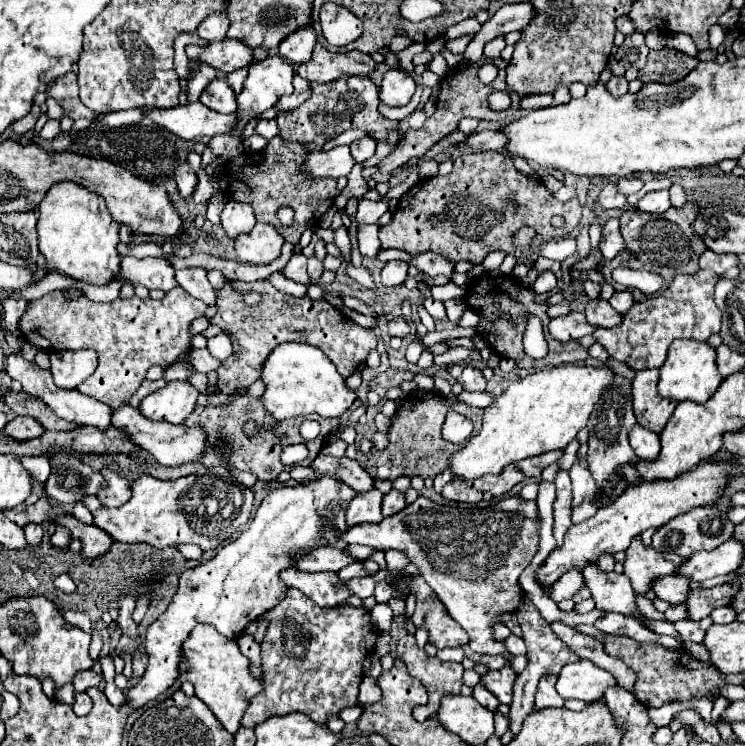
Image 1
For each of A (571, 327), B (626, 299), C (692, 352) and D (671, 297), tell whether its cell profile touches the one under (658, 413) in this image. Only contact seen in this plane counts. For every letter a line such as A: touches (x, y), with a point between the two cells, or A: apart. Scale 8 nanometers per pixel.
A: apart
B: apart
C: touches (659, 393)
D: touches (647, 368)

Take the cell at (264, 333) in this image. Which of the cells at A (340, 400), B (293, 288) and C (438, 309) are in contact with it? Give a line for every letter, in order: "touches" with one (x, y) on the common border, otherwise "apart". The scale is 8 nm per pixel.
A: touches (309, 344)
B: touches (283, 292)
C: apart

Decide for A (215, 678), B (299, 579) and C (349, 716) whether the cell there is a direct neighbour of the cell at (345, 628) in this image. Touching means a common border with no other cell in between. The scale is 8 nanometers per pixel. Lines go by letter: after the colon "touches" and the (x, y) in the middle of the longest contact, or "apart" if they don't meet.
A: touches (249, 701)
B: touches (311, 598)
C: touches (346, 708)

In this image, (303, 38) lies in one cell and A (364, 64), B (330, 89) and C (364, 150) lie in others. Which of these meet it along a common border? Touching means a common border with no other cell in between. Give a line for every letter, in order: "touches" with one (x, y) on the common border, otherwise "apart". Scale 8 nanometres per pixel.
A: touches (310, 56)
B: apart
C: apart

